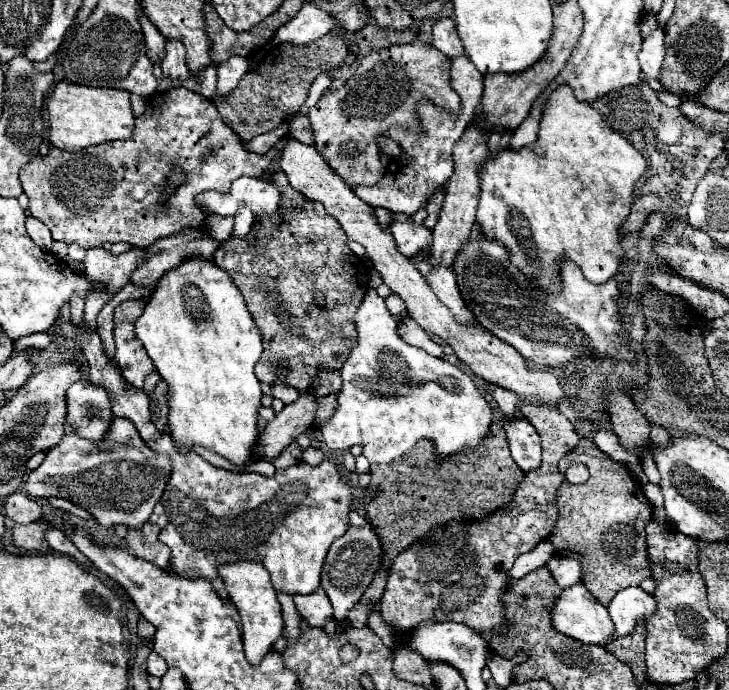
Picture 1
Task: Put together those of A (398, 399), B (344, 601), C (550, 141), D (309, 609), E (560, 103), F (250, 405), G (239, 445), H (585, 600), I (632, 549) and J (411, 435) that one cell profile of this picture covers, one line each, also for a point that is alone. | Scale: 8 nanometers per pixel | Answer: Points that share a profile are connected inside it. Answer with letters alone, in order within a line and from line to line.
A J
B
C E
D
F G
H
I

